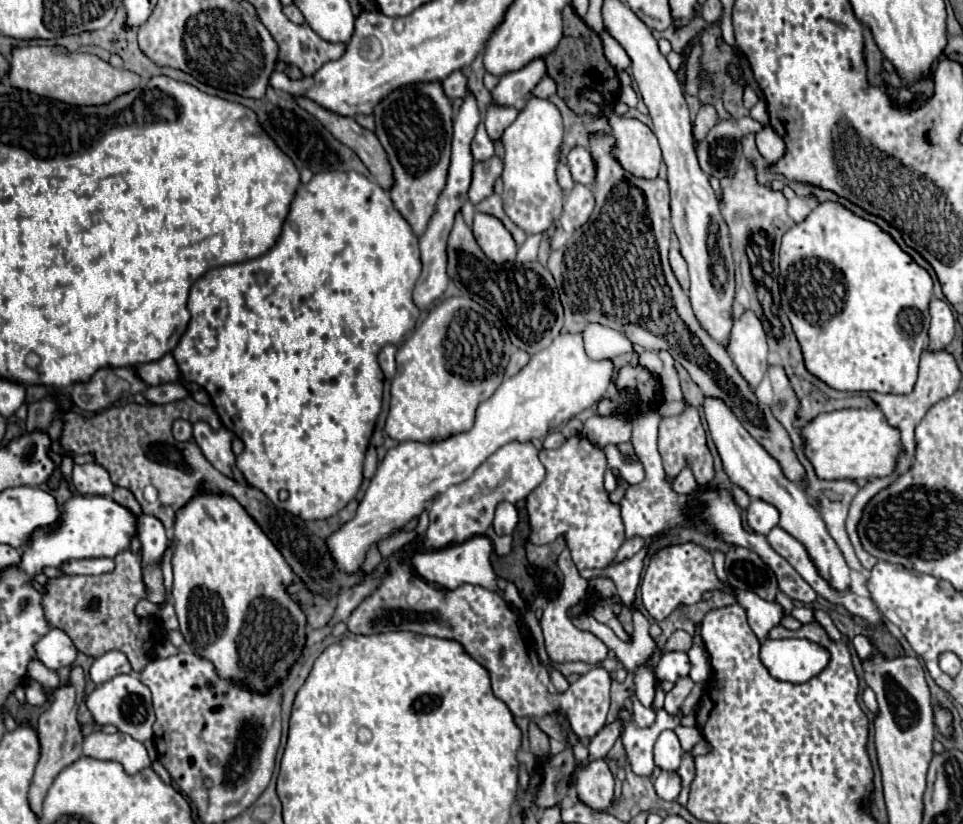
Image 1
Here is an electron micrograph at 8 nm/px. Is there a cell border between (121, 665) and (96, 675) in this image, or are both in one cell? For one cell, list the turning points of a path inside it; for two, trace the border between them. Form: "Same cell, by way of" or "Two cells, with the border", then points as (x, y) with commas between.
Same cell, by way of (106, 660)

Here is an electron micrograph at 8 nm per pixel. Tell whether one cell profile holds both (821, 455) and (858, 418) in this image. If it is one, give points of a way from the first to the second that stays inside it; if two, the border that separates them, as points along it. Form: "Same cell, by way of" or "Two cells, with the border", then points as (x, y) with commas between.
Same cell, by way of (843, 431)

